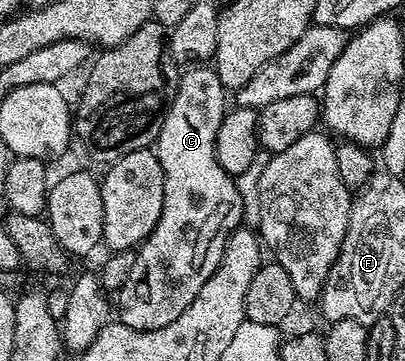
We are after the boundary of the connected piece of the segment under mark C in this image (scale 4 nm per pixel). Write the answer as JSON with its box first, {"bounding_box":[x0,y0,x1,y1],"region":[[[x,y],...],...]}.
{"bounding_box":[119,63,244,331],"region":[[[197,63],[185,68],[180,74],[180,82],[174,95],[174,103],[162,123],[162,131],[156,136],[154,152],[162,167],[164,194],[162,195],[162,215],[154,231],[143,245],[135,250],[134,267],[121,287],[119,324],[138,331],[154,331],[166,327],[194,303],[194,295],[206,287],[210,275],[218,267],[224,254],[226,243],[234,230],[241,228],[244,220],[243,203],[238,187],[229,173],[222,171],[216,158],[216,136],[226,112],[224,105],[226,90],[218,79],[215,68]]]}

